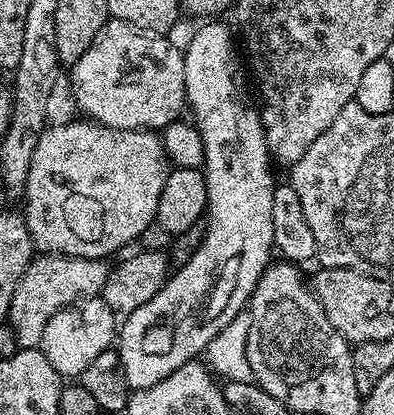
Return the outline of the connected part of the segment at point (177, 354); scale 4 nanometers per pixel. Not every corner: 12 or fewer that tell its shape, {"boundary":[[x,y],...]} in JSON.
{"boundary":[[235,37],[185,54],[205,238],[115,341],[130,390],[200,358],[274,252],[265,128]]}

